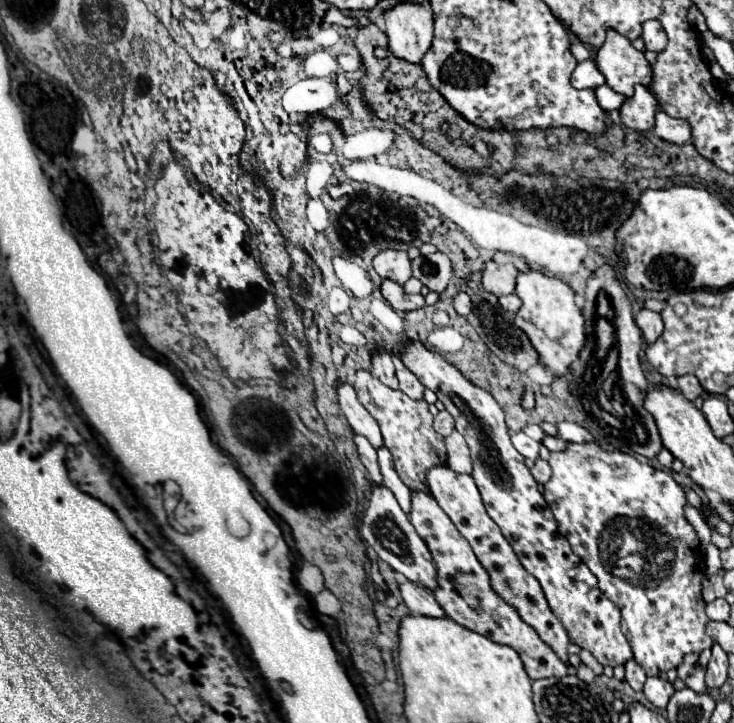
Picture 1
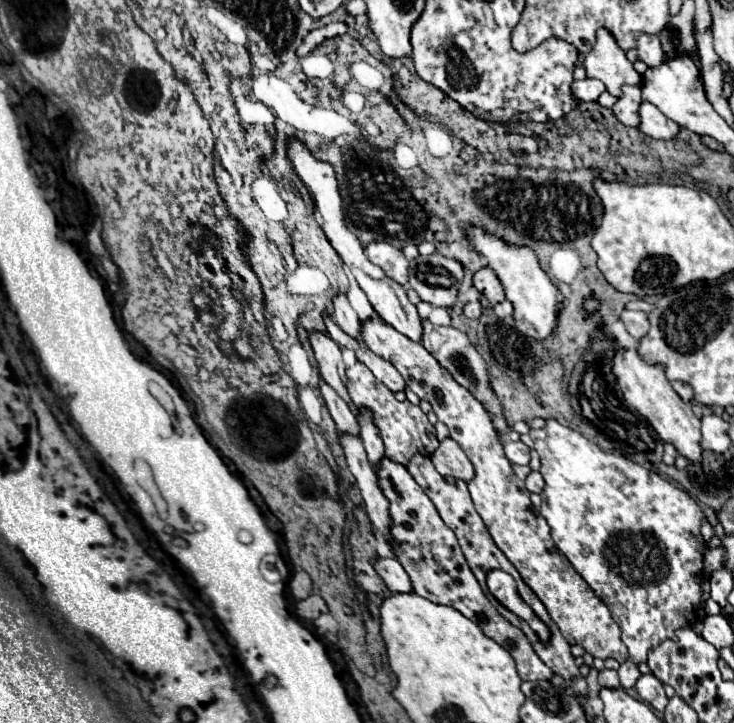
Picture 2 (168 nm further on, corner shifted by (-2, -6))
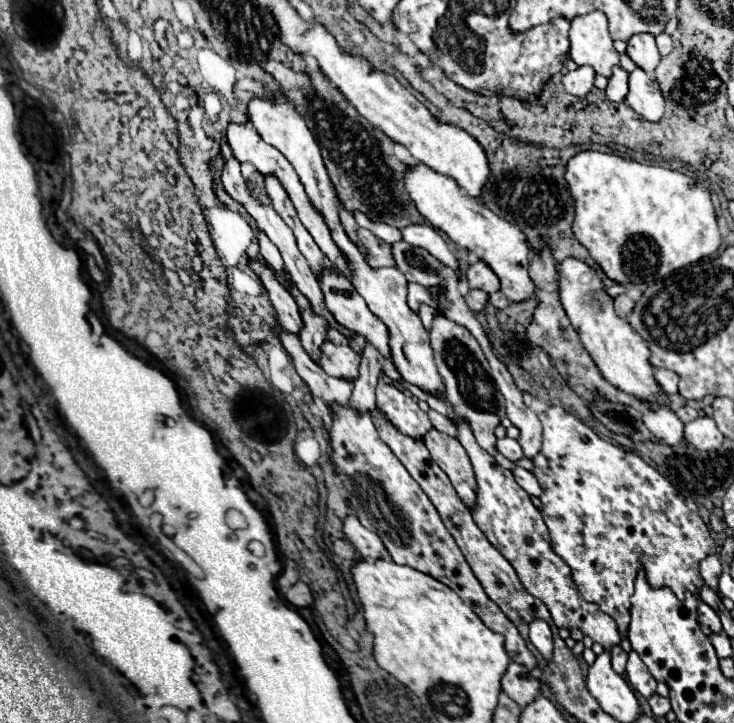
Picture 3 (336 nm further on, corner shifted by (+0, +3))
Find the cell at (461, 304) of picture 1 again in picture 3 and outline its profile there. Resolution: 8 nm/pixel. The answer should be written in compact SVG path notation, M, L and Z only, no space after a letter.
M470 290L470 292L464 296L464 300L466 300L466 304L468 304L468 308L470 308L472 312L482 312L484 306L486 306L486 302L488 302L488 294L482 292L482 290Z

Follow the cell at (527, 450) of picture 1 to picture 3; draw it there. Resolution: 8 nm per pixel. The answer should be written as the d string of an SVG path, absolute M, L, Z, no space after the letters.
M504 436L504 438L500 438L500 440L496 442L496 446L498 446L498 450L500 450L508 460L512 460L512 462L518 462L518 460L524 456L518 440L514 440L514 438Z

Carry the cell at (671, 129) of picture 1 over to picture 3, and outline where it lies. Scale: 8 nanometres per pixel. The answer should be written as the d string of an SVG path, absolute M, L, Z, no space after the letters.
M640 68L630 72L630 92L626 104L648 122L660 122L666 112L658 84Z

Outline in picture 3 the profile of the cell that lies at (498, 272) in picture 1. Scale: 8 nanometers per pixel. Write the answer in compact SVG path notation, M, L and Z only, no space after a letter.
M482 260L474 262L470 268L468 268L468 284L470 288L478 288L478 290L484 290L488 294L500 290L500 280L496 278L496 274L488 268L488 264L484 264Z

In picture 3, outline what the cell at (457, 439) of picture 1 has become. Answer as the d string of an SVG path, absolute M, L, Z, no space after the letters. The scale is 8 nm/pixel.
M430 430L424 436L424 444L428 448L428 452L432 454L434 462L448 474L448 478L452 480L458 496L462 498L462 502L472 508L476 502L476 480L474 480L474 472L472 472L472 464L470 458L464 450L464 446L458 442L458 438L452 438L448 434L442 434L438 430Z

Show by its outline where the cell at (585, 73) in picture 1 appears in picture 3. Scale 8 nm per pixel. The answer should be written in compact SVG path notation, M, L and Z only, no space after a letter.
M580 66L578 70L568 72L562 78L562 84L564 84L566 92L570 92L574 96L584 96L584 94L588 94L592 90L594 76L596 76L596 72L590 66Z

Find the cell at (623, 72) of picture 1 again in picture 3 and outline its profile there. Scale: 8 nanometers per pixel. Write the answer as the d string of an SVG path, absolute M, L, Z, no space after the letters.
M590 12L572 20L570 58L578 66L592 66L596 74L606 78L612 76L614 66L620 66L620 54L608 34L608 18L602 12Z

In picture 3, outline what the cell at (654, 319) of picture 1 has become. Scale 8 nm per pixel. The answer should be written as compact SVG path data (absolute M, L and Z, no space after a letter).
M622 294L622 296L614 298L614 308L616 308L616 314L620 318L628 318L632 314L632 310L634 310L634 300L628 298L626 294Z

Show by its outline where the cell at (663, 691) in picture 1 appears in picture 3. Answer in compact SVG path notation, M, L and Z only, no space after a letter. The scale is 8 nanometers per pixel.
M630 652L628 666L626 666L626 676L628 676L630 684L634 686L634 690L640 692L644 698L650 698L656 692L656 680L636 652Z

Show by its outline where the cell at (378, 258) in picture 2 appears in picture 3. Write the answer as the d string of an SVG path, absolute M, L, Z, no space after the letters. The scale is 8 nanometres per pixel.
M366 228L358 230L358 240L366 248L368 262L372 262L372 266L396 266L392 256L392 246L388 242L380 240L376 234L372 234Z

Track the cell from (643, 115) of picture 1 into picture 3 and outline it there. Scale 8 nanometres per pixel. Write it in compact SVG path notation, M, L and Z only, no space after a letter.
M618 68L612 70L612 78L608 80L608 88L606 88L606 96L612 102L624 102L628 96L628 72Z

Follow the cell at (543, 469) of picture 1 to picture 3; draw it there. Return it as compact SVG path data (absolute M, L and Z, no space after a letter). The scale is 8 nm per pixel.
M514 468L512 474L514 474L516 482L518 482L530 496L540 496L540 494L542 494L540 484L538 484L538 480L536 480L536 476L534 476L532 472L528 472L528 470L524 470L524 468Z

